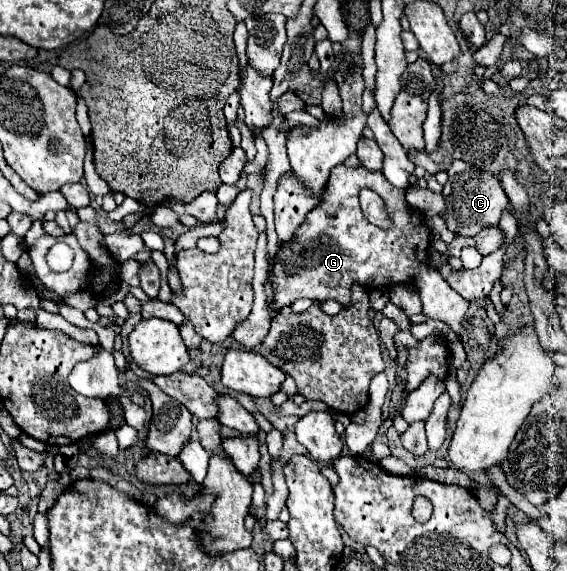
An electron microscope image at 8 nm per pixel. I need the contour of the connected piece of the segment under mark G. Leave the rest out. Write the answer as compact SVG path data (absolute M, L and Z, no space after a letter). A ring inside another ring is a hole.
M362 165L334 167L326 183L322 205L306 215L302 227L296 229L292 247L290 243L280 243L280 255L276 255L276 267L272 267L272 283L276 283L276 311L298 299L336 299L340 305L348 307L354 283L362 283L364 289L372 291L414 281L422 301L422 313L430 319L448 323L456 333L460 333L464 329L462 323L470 303L460 297L436 269L430 267L430 229L424 215L416 209L412 211L404 195L406 191L394 187L382 171L368 171ZM360 189L372 189L384 199L394 223L390 231L368 223L362 215L358 203ZM290 255L298 261L308 259L312 265L288 269L286 261L290 261Z

